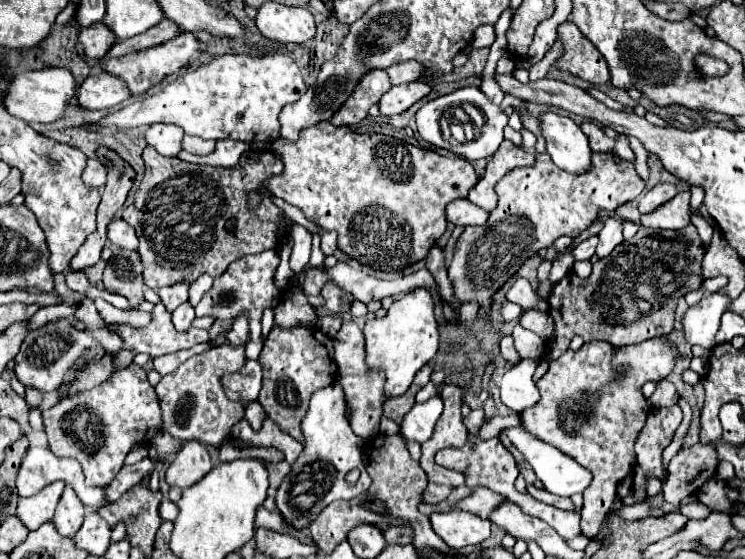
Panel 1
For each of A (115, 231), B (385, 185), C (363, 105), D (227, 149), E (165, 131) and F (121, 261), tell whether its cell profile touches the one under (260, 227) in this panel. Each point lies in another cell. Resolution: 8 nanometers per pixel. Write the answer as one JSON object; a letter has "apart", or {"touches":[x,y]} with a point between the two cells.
{"A":{"touches":[135,231]},"B":{"touches":[279,173]},"C":"apart","D":{"touches":[213,165]},"E":{"touches":[160,152]},"F":{"touches":[143,267]}}

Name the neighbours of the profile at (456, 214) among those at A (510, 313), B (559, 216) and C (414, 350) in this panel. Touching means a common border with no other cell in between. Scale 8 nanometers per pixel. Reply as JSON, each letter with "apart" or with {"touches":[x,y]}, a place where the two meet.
{"A":"apart","B":{"touches":[479,225]},"C":"apart"}

